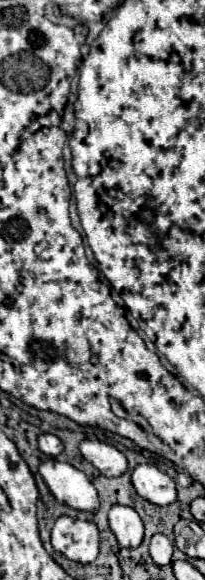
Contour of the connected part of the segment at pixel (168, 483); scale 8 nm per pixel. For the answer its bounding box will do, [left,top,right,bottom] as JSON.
[131,465,177,505]

